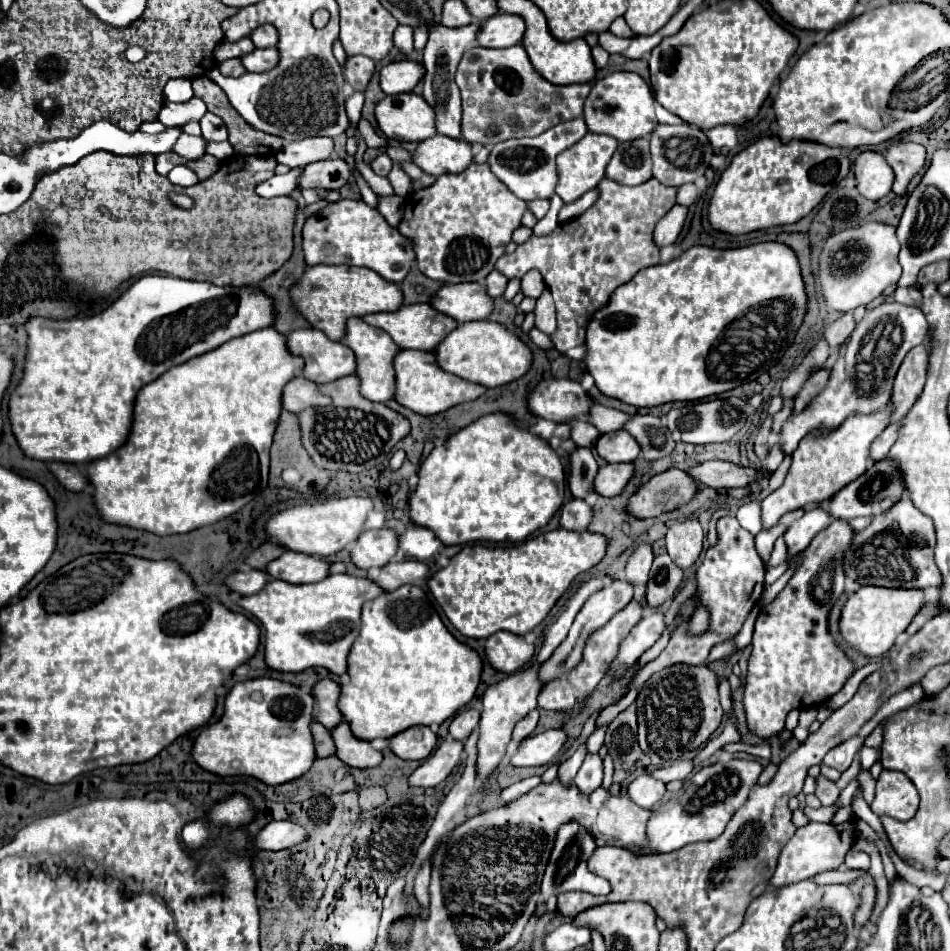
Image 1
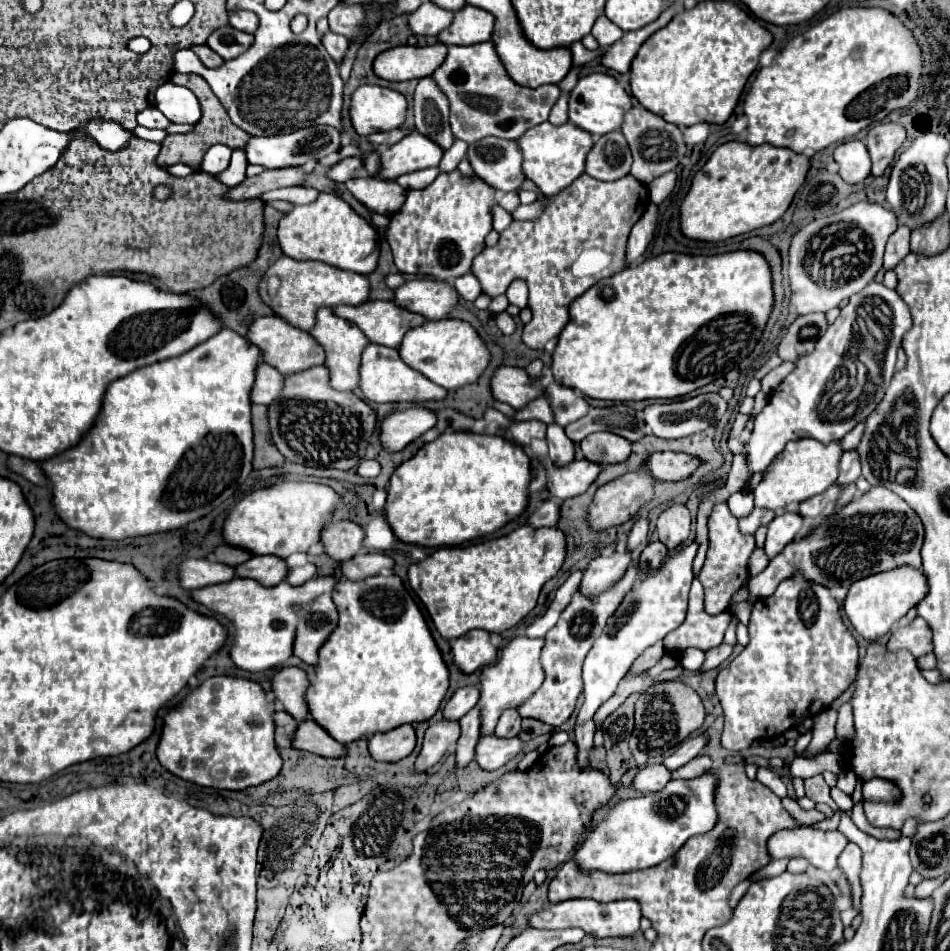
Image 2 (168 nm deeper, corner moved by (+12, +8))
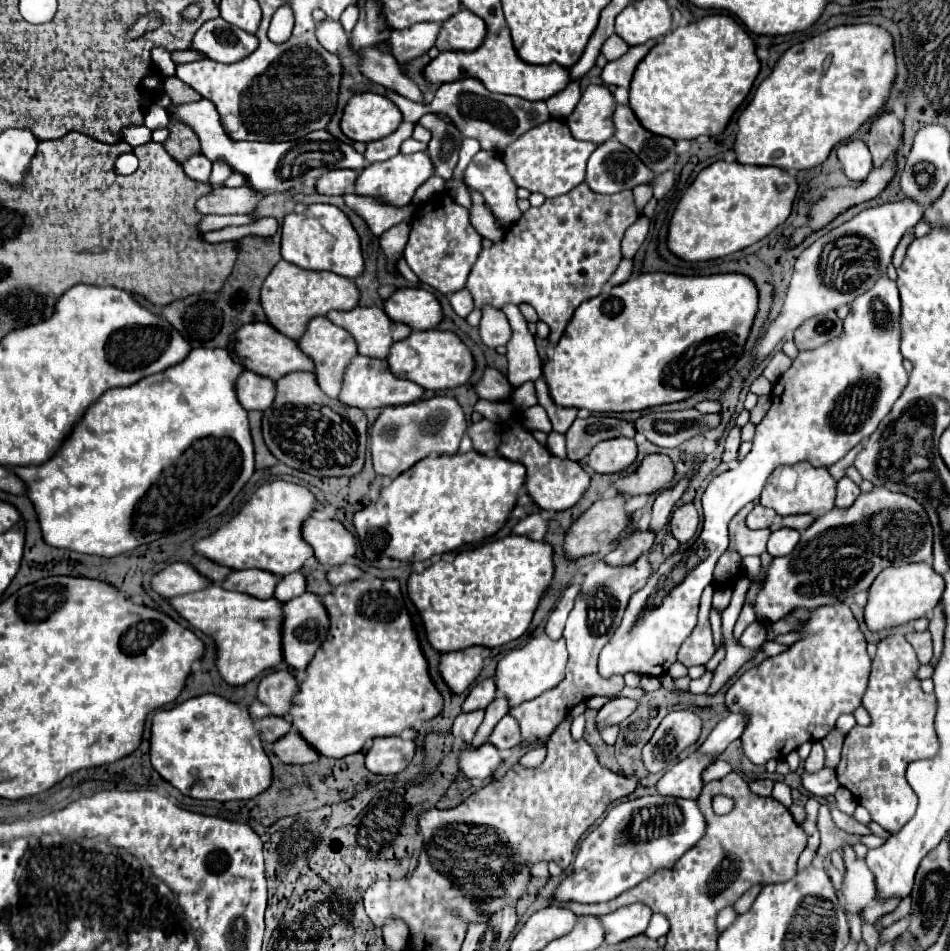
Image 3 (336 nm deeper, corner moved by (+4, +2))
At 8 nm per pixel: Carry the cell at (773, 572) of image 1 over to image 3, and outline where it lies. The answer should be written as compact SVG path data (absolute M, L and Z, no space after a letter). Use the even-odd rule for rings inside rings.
M778 528L776 532L770 534L770 540L768 540L768 552L772 556L786 556L794 550L794 546L798 544L800 540L800 532L796 532L794 528Z

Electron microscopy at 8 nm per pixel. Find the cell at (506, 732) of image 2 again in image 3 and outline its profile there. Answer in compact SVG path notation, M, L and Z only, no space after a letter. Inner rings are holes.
M504 716L492 736L488 738L488 742L492 742L496 748L500 750L506 750L506 748L512 748L512 746L518 746L522 742L522 736L520 736L520 724L516 724L516 718L514 716Z

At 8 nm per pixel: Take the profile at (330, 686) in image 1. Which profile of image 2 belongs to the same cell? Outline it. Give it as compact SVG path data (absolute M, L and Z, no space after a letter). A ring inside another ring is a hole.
M286 666L282 670L278 670L272 680L272 692L276 696L276 700L282 704L282 708L294 716L294 720L304 720L308 718L308 706L304 704L304 692L308 688L308 680L306 674L300 668L294 666Z

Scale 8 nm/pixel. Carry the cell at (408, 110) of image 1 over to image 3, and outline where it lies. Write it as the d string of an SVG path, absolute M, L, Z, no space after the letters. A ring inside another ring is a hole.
M362 92L352 96L344 108L342 132L350 140L374 142L390 136L402 124L400 108L386 96Z

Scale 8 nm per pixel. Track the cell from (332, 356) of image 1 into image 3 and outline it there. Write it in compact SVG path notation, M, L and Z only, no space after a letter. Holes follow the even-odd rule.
M254 322L254 324L246 324L244 328L240 328L232 336L228 348L230 348L232 356L236 358L236 362L240 362L248 370L254 370L272 380L278 380L280 376L286 376L286 374L298 372L298 370L312 372L312 368L314 368L312 358L308 358L308 356L304 356L304 352L300 352L300 346L296 340L284 336L282 332L278 332L274 326L270 326L266 322Z

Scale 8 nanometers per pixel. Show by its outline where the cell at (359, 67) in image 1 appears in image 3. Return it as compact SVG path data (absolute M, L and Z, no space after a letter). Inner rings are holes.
M326 20L316 24L316 38L318 42L332 54L342 56L348 50L348 34L344 32L342 24L336 20Z

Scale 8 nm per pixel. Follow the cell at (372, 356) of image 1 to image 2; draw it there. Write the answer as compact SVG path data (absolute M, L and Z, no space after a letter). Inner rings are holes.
M320 308L316 312L316 324L308 332L326 352L326 368L330 370L330 386L334 390L356 390L356 370L360 366L360 350L368 344L368 340L360 334L360 328L356 328L352 322L344 318L336 318L330 308Z

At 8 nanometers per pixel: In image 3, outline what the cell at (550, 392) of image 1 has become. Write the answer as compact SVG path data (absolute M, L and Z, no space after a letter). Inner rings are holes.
M486 368L482 380L476 386L476 392L480 398L490 402L508 402L514 396L514 386L496 368Z

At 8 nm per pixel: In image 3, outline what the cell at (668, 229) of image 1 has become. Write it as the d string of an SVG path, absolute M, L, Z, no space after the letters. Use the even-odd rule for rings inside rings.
M624 258L618 266L618 270L612 274L610 278L610 284L620 284L620 282L626 282L634 272L634 260L632 258Z

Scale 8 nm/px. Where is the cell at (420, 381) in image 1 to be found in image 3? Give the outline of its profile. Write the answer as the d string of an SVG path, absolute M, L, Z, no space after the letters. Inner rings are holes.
M356 356L350 366L346 368L344 374L344 386L340 392L340 402L346 406L356 406L360 410L366 408L386 408L386 406L400 406L400 404L412 404L418 402L426 396L426 390L412 384L410 380L400 380L398 376L392 376L388 372L388 362L380 358L370 358L370 356Z

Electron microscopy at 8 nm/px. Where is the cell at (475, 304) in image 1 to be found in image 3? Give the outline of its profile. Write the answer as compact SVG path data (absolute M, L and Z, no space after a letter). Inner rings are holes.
M400 288L386 300L384 310L396 322L404 322L414 330L432 330L442 322L442 306L432 292L424 288Z

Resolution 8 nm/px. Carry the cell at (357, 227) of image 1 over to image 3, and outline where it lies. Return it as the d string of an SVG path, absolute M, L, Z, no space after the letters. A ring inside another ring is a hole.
M310 204L304 214L288 214L284 218L282 258L306 270L328 270L346 278L358 278L364 272L360 236L350 218L332 204Z

